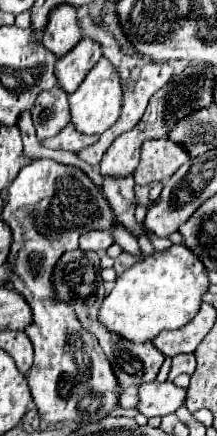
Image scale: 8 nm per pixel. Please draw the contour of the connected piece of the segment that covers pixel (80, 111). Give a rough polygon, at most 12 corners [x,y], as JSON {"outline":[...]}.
{"outline":[[100,59],[70,95],[70,123],[100,135],[120,115],[120,77]]}

